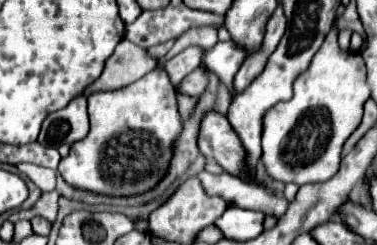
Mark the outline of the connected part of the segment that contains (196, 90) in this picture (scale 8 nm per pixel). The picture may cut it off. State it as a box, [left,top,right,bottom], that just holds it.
[183,66,209,96]

